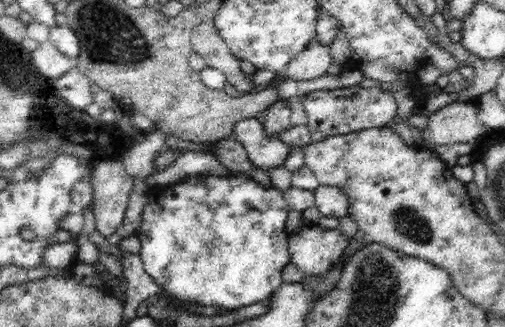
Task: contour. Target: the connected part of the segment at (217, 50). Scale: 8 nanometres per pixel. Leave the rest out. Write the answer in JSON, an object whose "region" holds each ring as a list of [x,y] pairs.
{"region":[[[213,20],[196,24],[191,33],[193,51],[205,58],[206,67],[222,71],[226,81],[240,94],[253,94],[256,85],[251,84],[251,75],[243,74],[241,62],[231,53],[226,42],[220,37]]]}

